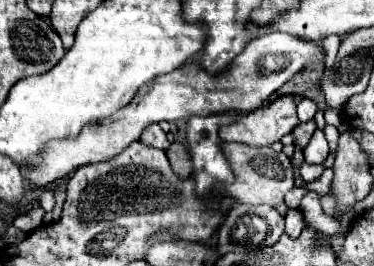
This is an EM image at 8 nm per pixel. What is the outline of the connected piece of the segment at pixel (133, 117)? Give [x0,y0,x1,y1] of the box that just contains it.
[28,30,326,186]

